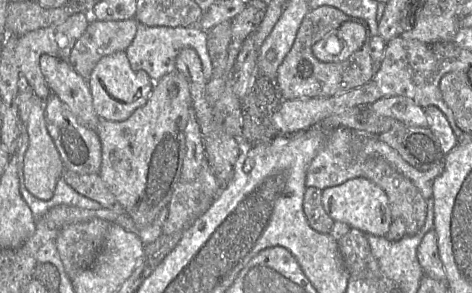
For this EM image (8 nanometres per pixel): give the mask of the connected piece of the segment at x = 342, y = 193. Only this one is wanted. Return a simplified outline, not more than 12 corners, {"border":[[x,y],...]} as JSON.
{"border":[[366,178],[322,190],[324,211],[366,235],[386,236],[386,193]]}

